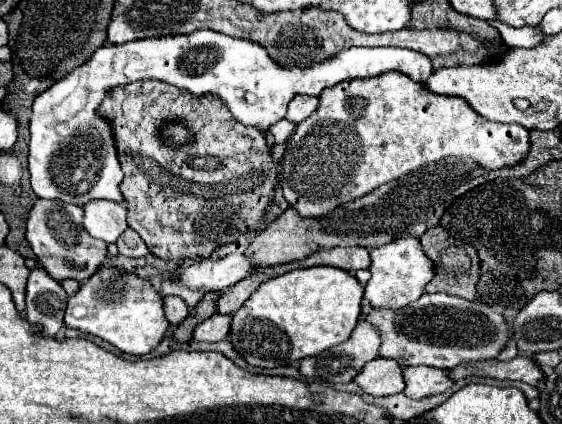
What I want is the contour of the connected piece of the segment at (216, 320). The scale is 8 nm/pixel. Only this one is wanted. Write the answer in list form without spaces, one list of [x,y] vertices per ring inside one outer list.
[[[214,314],[208,320],[204,320],[200,326],[194,328],[192,338],[196,342],[218,342],[226,338],[228,330],[230,330],[230,316]]]

